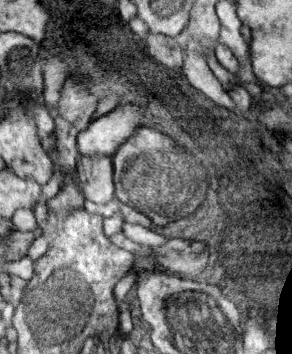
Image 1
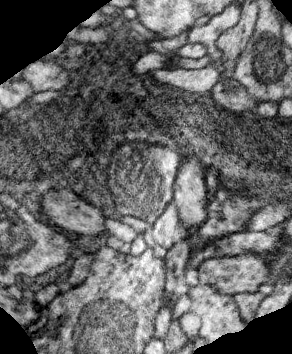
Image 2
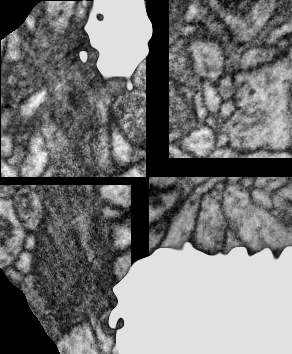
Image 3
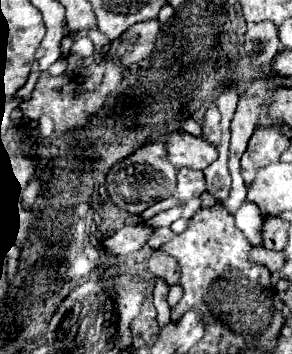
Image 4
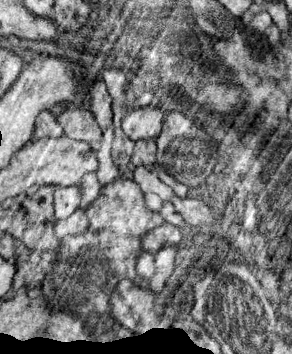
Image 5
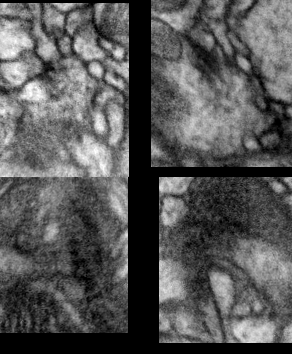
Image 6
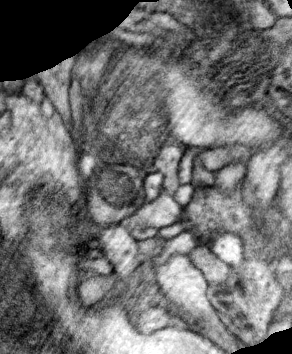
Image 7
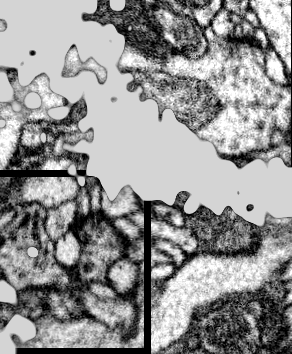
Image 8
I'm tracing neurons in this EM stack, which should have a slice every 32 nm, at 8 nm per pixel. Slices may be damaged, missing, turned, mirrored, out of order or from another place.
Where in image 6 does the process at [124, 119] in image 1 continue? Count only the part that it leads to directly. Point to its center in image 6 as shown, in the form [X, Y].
[254, 332]

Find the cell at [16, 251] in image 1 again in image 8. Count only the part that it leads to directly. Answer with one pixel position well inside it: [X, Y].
[62, 220]

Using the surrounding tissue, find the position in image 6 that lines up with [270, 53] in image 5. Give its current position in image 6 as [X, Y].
[220, 78]

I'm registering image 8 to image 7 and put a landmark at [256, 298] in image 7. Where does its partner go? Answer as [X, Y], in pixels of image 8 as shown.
[20, 260]

